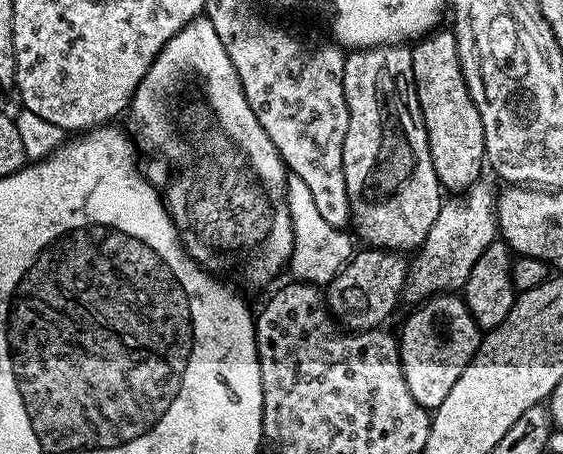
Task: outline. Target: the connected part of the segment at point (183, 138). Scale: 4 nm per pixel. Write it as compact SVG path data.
M206 16L194 18L189 24L185 24L185 28L181 28L181 32L177 32L177 36L173 36L165 44L165 48L155 57L153 64L145 72L141 84L135 90L134 96L131 97L129 109L125 114L126 118L128 126L126 129L133 135L140 151L152 150L153 153L168 158L175 165L175 179L168 184L167 194L165 190L165 205L176 230L179 231L179 241L182 242L188 256L198 262L204 270L216 276L239 273L240 280L247 286L263 286L266 282L273 281L278 276L279 269L283 270L288 265L294 244L293 228L285 193L289 171L284 166L277 148L273 148L273 140L269 140L269 136L265 136L265 128L261 128L261 124L245 96L241 80L233 68L233 60L229 60L229 52L225 52L225 44L221 44L213 24Z

